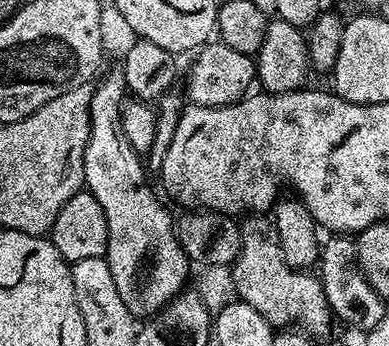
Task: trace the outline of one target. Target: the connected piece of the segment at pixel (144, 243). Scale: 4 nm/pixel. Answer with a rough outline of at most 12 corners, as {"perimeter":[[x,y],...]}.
{"perimeter":[[123,70],[92,87],[84,187],[137,317],[185,286],[174,215],[120,131]]}

